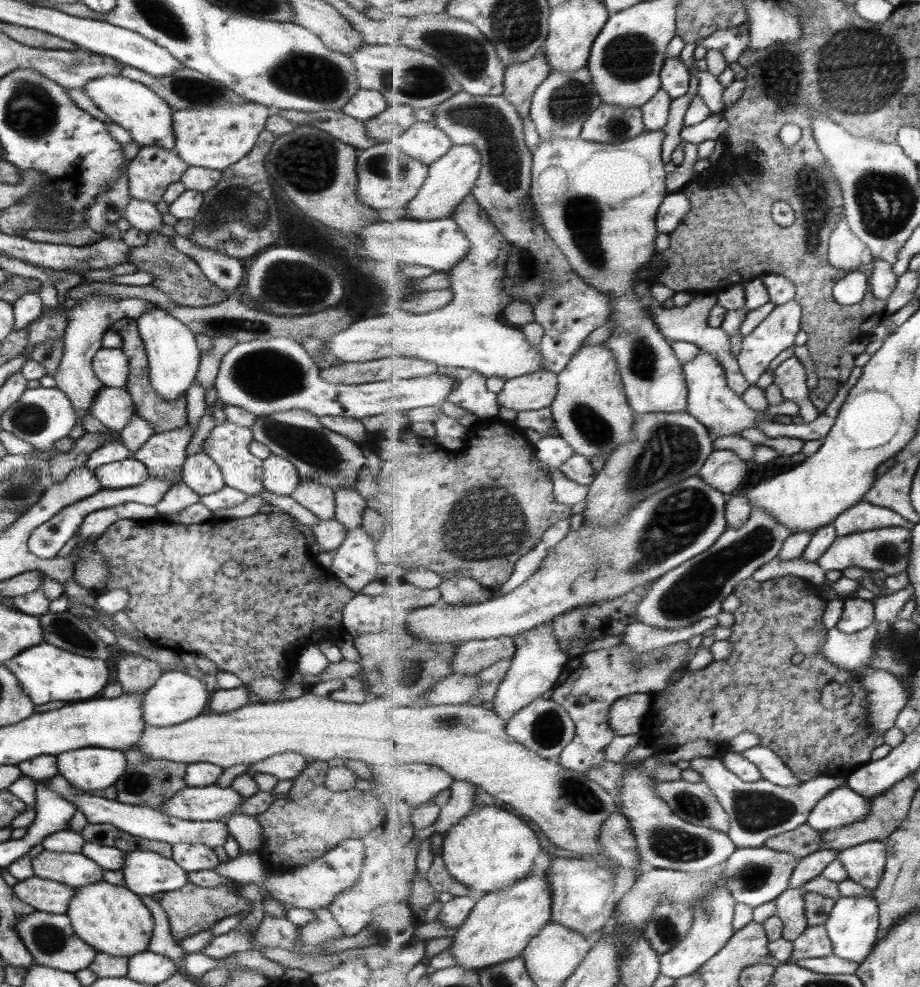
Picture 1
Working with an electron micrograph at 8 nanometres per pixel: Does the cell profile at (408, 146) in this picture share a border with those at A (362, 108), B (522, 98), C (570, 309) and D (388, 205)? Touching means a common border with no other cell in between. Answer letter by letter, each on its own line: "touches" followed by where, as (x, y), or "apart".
A: apart
B: apart
C: touches (444, 132)
D: touches (407, 153)

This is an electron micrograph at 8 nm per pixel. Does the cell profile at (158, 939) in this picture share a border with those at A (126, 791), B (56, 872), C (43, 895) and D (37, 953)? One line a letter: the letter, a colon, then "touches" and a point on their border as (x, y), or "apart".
A: apart
B: apart
C: apart
D: apart

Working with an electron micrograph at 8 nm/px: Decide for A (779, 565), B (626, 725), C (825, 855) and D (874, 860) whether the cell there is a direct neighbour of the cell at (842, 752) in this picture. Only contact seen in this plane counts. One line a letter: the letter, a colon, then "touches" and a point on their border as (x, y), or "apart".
A: touches (785, 575)
B: touches (647, 713)
C: apart
D: apart

